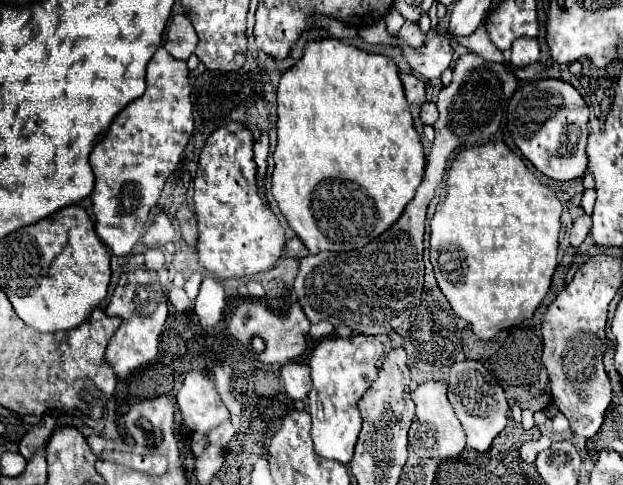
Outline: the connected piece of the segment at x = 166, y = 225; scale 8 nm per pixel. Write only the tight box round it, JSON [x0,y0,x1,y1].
[142,213,174,247]

